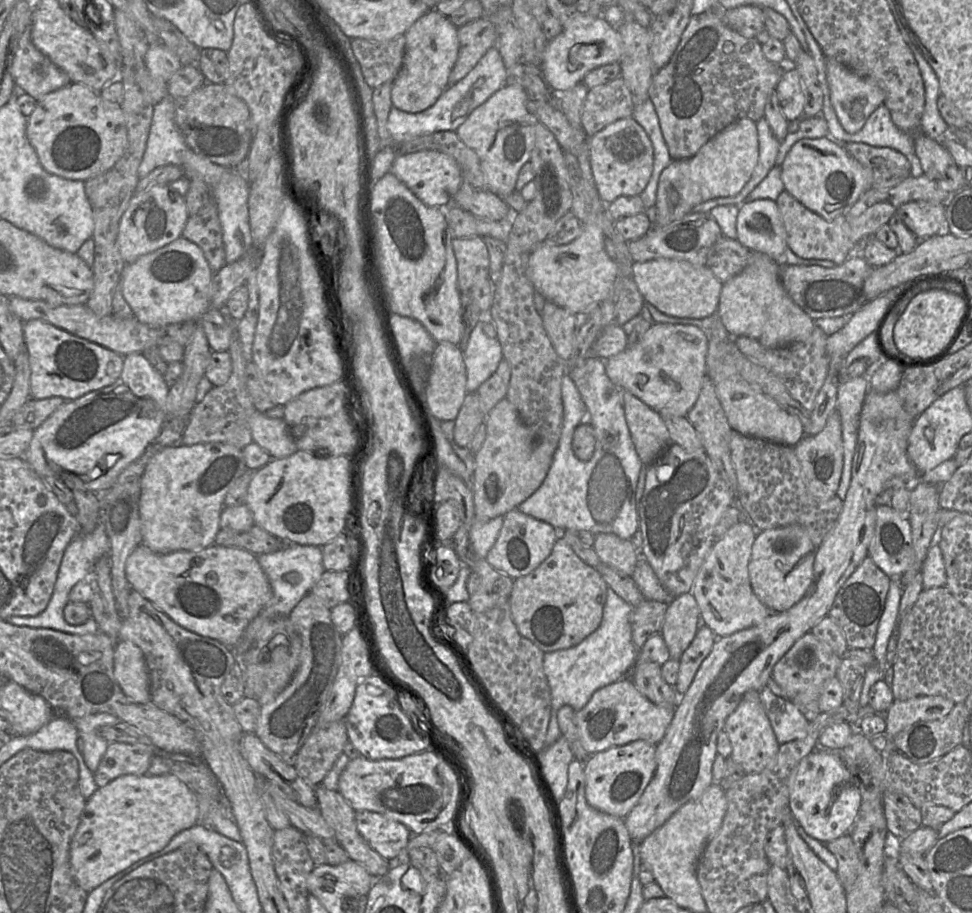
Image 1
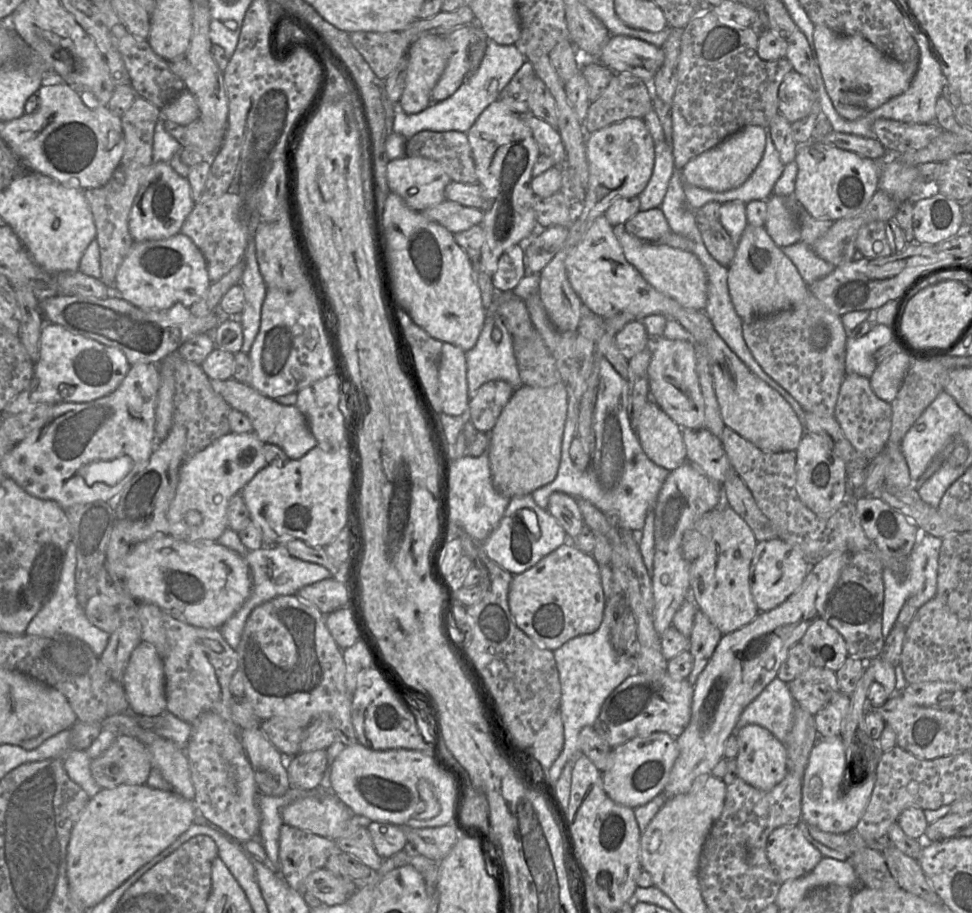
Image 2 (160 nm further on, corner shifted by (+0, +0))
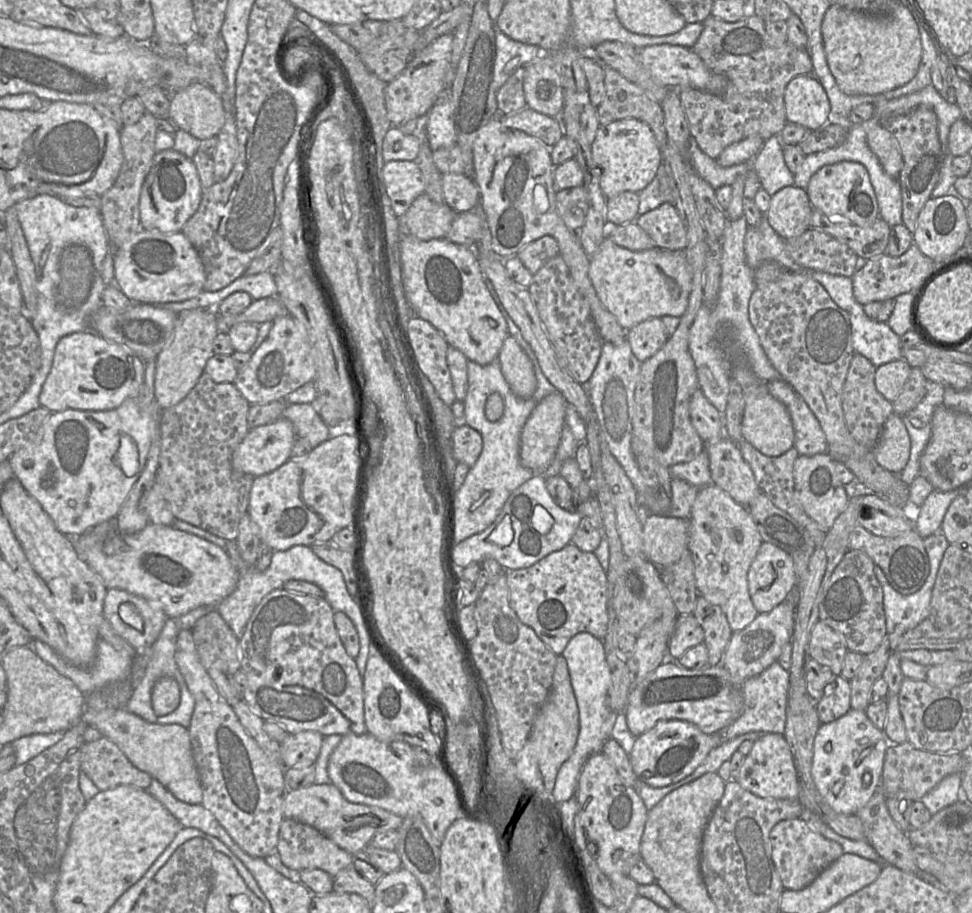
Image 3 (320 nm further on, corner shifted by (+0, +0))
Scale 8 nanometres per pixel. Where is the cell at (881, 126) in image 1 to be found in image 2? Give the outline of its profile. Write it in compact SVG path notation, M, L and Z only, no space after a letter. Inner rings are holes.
M910 25L910 27L908 27L907 31L909 31L911 33L911 36L913 37L913 39L915 40L915 42L919 48L918 69L917 69L917 71L916 71L916 73L911 81L911 84L905 92L903 92L902 94L900 94L896 97L891 98L886 103L884 103L880 107L876 108L875 110L869 112L865 116L863 116L859 119L853 120L853 121L847 120L847 119L843 118L842 116L840 116L837 113L837 111L835 110L833 103L832 103L832 101L827 93L823 77L819 76L819 79L817 79L817 98L818 98L818 102L820 104L821 113L826 112L825 116L829 119L830 123L839 123L840 126L842 126L842 129L848 129L848 130L853 130L855 132L860 132L860 133L854 134L854 133L848 133L848 132L841 130L840 131L841 133L853 134L853 135L857 135L857 136L861 136L861 137L865 137L865 138L874 138L874 133L872 131L872 125L873 125L875 120L881 119L881 118L895 120L895 121L899 121L899 122L903 122L903 123L913 123L913 124L935 123L936 102L937 102L938 98L942 95L942 89L944 86L944 75L941 71L941 67L940 67L937 59L934 57L934 55L932 53L930 53L929 48L926 47L926 45L928 45L928 41L927 41L925 35L922 33L916 32L911 25Z

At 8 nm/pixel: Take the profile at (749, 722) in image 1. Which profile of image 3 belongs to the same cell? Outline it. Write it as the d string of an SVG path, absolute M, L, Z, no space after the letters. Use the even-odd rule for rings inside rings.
M763 733L759 736L758 739L756 739L753 743L752 749L750 752L745 756L745 760L740 768L740 771L737 775L737 777L734 777L732 779L736 779L736 781L746 790L750 791L756 796L759 796L764 799L798 799L799 792L800 792L800 781L799 781L799 775L797 773L797 770L795 768L794 759L790 750L790 747L788 743L786 742L784 736L782 734L777 733Z

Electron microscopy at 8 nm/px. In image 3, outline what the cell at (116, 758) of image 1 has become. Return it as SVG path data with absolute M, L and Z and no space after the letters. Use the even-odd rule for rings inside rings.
M109 738L85 742L81 751L80 770L100 791L118 786L133 786L147 790L152 777L135 767Z

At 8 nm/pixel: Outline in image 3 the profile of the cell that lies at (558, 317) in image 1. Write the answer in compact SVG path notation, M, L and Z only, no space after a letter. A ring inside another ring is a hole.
M625 118L601 125L591 144L594 163L600 168L599 186L608 200L618 194L641 192L656 177L662 162L661 148L648 124L635 118Z

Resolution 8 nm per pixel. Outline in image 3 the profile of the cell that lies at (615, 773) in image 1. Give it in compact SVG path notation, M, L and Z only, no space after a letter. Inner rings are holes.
M662 720L650 730L636 737L629 760L637 778L647 785L660 788L676 783L689 776L708 756L710 751L723 742L722 732L706 734L694 724L683 720Z

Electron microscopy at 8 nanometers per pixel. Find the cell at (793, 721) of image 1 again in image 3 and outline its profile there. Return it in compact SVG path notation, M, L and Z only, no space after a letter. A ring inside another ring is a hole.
M776 661L762 673L745 680L740 690L743 707L740 715L722 732L723 741L749 732L783 734L786 723L789 672Z

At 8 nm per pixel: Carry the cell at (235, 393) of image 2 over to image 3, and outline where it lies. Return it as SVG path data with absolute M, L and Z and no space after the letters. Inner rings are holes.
M309 403L287 404L282 412L294 426L296 436L309 441L312 448L329 439L329 427Z

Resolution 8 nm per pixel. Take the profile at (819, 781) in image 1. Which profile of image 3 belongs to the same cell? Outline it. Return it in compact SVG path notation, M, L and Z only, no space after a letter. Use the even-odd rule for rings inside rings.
M850 709L837 720L820 725L813 744L811 775L819 794L835 812L857 814L869 802L873 794L880 789L888 746L889 741L884 731L878 729L862 710Z

